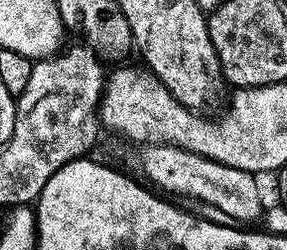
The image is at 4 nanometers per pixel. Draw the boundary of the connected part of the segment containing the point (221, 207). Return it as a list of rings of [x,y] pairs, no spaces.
[[[148,144],[140,150],[139,168],[145,176],[143,178],[152,185],[157,184],[160,191],[169,192],[167,194],[171,196],[175,193],[201,200],[225,214],[226,219],[239,224],[250,224],[262,217],[261,192],[254,173],[237,170],[169,144]]]

